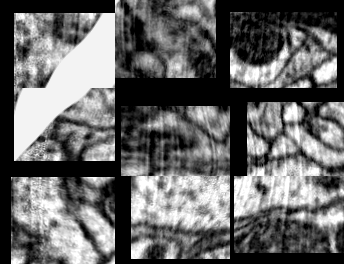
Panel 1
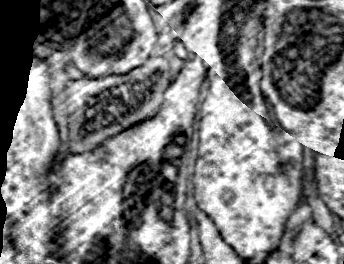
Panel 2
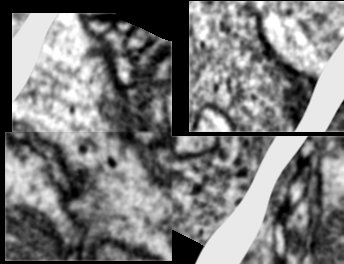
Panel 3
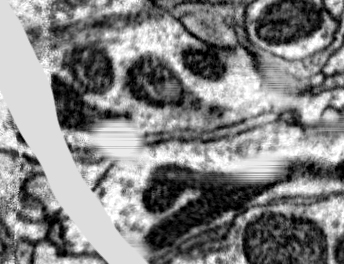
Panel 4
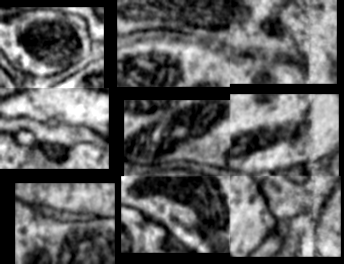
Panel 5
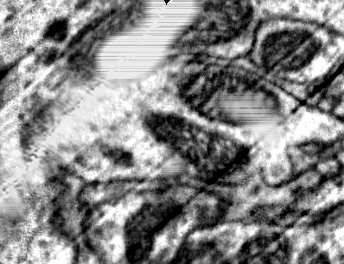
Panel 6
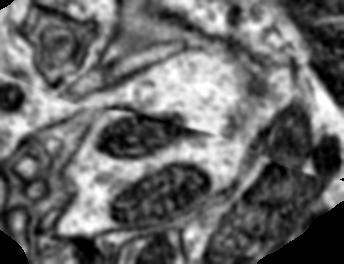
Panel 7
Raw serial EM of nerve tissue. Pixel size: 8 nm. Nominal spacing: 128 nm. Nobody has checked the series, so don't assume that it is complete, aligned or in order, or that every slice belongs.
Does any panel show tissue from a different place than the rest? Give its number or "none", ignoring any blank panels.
3

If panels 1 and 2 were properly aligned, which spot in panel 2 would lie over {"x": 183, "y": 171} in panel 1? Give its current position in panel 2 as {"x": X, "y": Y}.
{"x": 195, "y": 170}

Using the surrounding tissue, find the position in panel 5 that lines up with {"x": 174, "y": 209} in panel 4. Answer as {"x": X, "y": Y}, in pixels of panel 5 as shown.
{"x": 199, "y": 212}

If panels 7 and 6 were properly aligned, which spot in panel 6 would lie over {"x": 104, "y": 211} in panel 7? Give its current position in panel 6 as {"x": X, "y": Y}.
{"x": 299, "y": 121}

